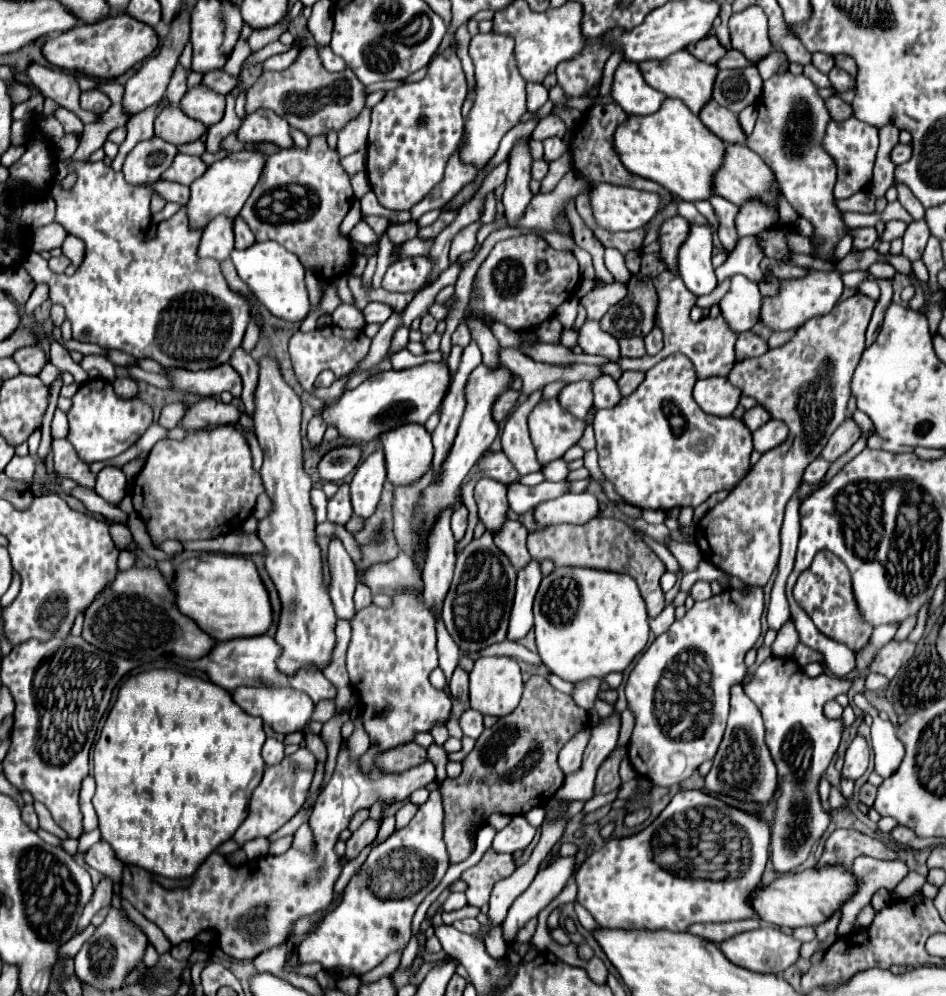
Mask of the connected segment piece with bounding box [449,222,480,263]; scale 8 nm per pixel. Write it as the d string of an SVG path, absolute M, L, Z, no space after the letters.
M474 222L466 228L462 228L454 238L452 238L452 246L449 251L450 263L455 263L458 256L464 252L471 252L477 244L476 232L480 228L480 222Z

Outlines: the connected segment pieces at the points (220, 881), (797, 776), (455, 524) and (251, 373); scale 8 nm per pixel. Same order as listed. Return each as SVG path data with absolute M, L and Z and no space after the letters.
M344 740L340 746L336 770L334 770L330 782L326 784L324 792L318 796L312 816L308 820L312 836L314 836L314 852L302 852L302 850L290 848L288 852L284 852L280 856L264 856L258 860L248 860L240 866L230 866L224 860L224 856L214 852L198 868L196 878L188 890L164 890L162 886L158 886L156 882L150 880L150 872L146 872L144 868L126 866L124 876L122 876L122 896L130 904L144 904L144 916L164 932L164 936L170 940L172 946L176 946L180 942L190 942L204 930L214 930L216 944L222 952L228 952L230 958L234 958L234 960L254 960L262 952L286 944L292 934L294 924L300 918L312 916L312 914L330 906L332 894L334 894L334 882L338 880L338 876L342 872L342 864L340 864L338 854L334 852L334 844L338 842L340 832L348 828L354 814L364 808L370 810L376 802L380 802L380 804L402 802L414 790L418 790L434 780L436 780L436 771L430 759L399 774L380 772L380 768L374 762L370 772L362 774L360 760L352 760L352 756L348 752L348 742Z
M768 656L756 668L752 680L744 684L746 696L762 714L766 744L778 768L782 796L776 800L778 812L772 830L770 858L780 874L800 868L800 864L812 852L812 846L820 840L830 824L830 814L820 806L818 782L838 750L842 724L840 720L828 720L822 708L828 700L834 700L838 694L846 694L850 688L850 682L844 678L828 674L808 678L802 672L804 670L790 656Z
M460 506L460 508L452 514L452 532L454 532L456 542L460 542L460 540L464 538L464 532L466 532L466 518L468 518L466 506Z
M238 348L230 360L232 368L240 374L242 378L242 384L244 384L244 390L242 390L242 404L244 404L244 412L252 418L252 396L254 396L254 390L256 390L256 384L258 384L258 364L252 360L250 354L246 354L242 348Z

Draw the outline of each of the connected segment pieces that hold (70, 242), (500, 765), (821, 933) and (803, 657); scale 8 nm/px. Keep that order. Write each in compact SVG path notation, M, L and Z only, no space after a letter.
M66 236L64 244L62 244L62 252L72 260L72 266L80 266L84 260L84 242L76 236Z
M532 674L528 682L524 684L524 694L522 700L516 708L516 712L500 718L492 728L486 728L482 736L478 738L476 746L472 752L462 760L462 774L458 778L447 777L444 782L440 782L440 794L444 802L444 812L446 812L446 824L444 824L444 840L450 850L450 862L458 864L470 856L470 846L476 830L482 826L480 816L490 816L492 812L500 814L524 814L534 806L544 806L556 790L562 786L562 770L558 766L558 752L560 748L582 728L590 726L588 714L576 706L572 696L558 692L556 688L550 686L550 682L544 676Z
M834 912L834 916L830 916L824 924L818 924L816 926L816 938L824 944L824 946L830 946L834 940L836 940L836 928L838 928L838 922L840 922L840 916L842 912Z
M798 644L796 650L794 650L794 660L804 668L808 662L820 662L824 664L824 656L820 656L820 652L804 646L804 644Z

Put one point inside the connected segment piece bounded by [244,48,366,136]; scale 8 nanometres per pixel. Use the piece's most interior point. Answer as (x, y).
(312, 99)

